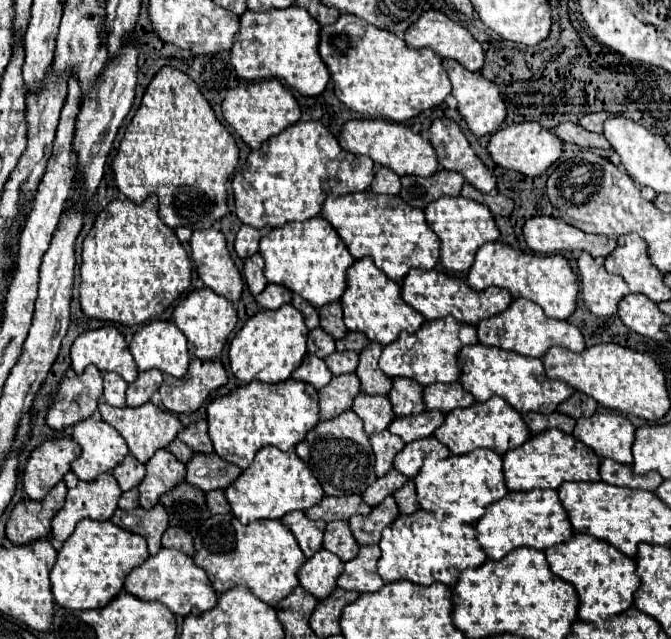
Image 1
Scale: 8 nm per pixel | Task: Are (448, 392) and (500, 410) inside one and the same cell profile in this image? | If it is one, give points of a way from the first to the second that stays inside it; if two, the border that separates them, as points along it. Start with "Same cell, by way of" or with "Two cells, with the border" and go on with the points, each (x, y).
Two cells, with the border (445, 414), (450, 413), (450, 411), (455, 411), (457, 408), (471, 407), (475, 402)

